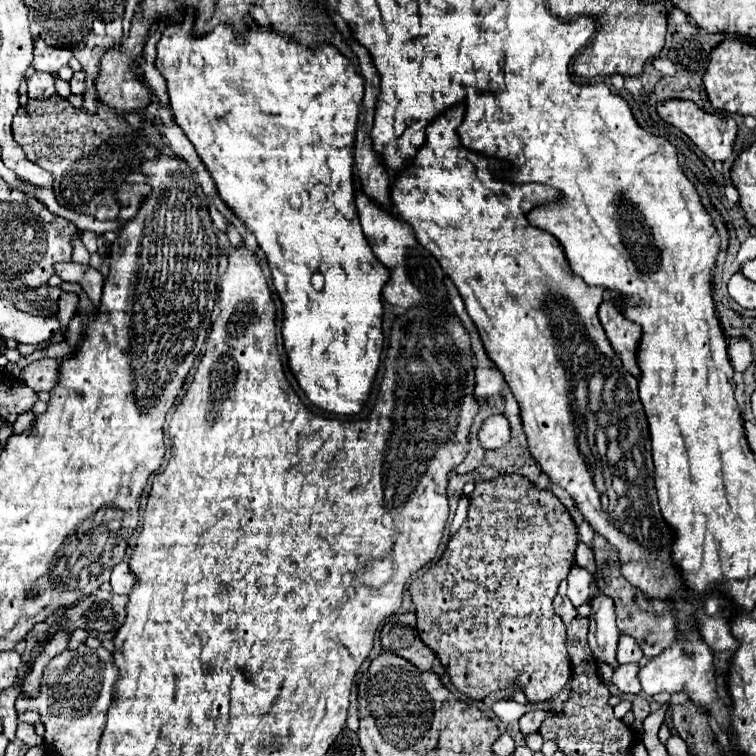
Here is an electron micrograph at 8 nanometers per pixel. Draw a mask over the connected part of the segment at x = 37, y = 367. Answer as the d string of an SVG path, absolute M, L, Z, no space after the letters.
M42 358L22 368L20 380L26 386L30 386L34 392L52 390L56 386L56 372L58 372L58 360Z

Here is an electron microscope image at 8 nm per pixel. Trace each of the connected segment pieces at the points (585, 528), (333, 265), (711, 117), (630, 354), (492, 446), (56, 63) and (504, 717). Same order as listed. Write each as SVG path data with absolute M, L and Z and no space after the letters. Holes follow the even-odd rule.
M582 520L582 522L578 522L576 524L576 528L578 528L578 538L584 542L584 544L592 544L592 536L594 536L594 530L590 528L590 524L586 522L586 520Z
M188 14L182 24L170 24L162 30L162 38L158 42L158 56L156 56L156 68L166 80L168 96L170 96L170 108L174 112L176 124L184 130L188 140L194 144L198 158L202 160L204 168L212 176L218 196L222 202L242 220L242 224L256 236L256 242L260 250L266 254L270 272L272 272L272 284L282 300L282 340L284 340L284 350L288 356L288 366L298 380L298 386L302 392L308 396L308 400L318 406L324 412L332 414L346 414L346 416L356 416L360 414L362 406L368 400L370 388L376 380L376 372L380 366L380 354L384 346L384 332L382 332L382 288L390 278L388 268L380 264L380 260L374 258L374 252L362 232L362 226L358 220L358 210L356 210L356 190L354 190L354 172L352 172L352 148L356 140L356 122L358 122L358 112L360 104L364 98L364 78L356 74L352 62L342 56L334 46L324 44L318 48L306 48L298 44L292 38L286 38L278 32L268 32L266 28L258 24L250 24L250 28L244 34L236 34L232 26L216 26L214 32L194 38L192 36L192 26L194 20ZM314 272L320 272L324 276L324 288L314 290L310 278Z
M664 100L656 104L656 112L660 118L674 128L682 130L710 160L726 160L732 154L734 142L736 142L736 122L732 118L720 118L716 114L708 114L702 108L698 108L690 100Z
M608 292L598 308L598 316L600 316L600 322L606 330L606 336L612 344L614 352L622 360L624 368L634 378L638 378L640 370L636 364L636 340L640 340L640 326L630 322L628 318L624 318L624 314L620 312L620 308L616 308L616 302L612 300L612 296Z
M488 416L478 432L478 442L484 450L496 450L508 444L510 440L510 424L508 420L500 416Z
M42 40L34 42L34 60L32 68L46 74L56 74L62 66L68 64L72 58L72 52L66 48L50 48Z
M494 702L492 706L492 712L502 720L502 722L512 722L512 720L518 720L520 716L524 716L526 712L530 710L538 710L538 708L544 708L544 710L552 710L552 706L534 706L534 704L518 704L518 702Z

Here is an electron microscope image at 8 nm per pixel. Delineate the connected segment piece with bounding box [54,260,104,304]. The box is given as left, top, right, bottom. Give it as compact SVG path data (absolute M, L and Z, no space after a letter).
M56 262L54 264L54 270L56 274L62 278L62 280L68 280L68 282L78 282L84 292L90 296L90 300L94 304L100 302L100 296L102 296L102 286L104 286L104 278L102 274L88 266L88 264L76 264L76 262Z

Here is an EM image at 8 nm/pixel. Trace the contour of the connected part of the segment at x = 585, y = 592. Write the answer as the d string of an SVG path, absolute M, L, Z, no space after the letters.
M572 566L570 574L568 574L568 598L574 606L582 606L589 601L592 580L594 578L586 568Z

